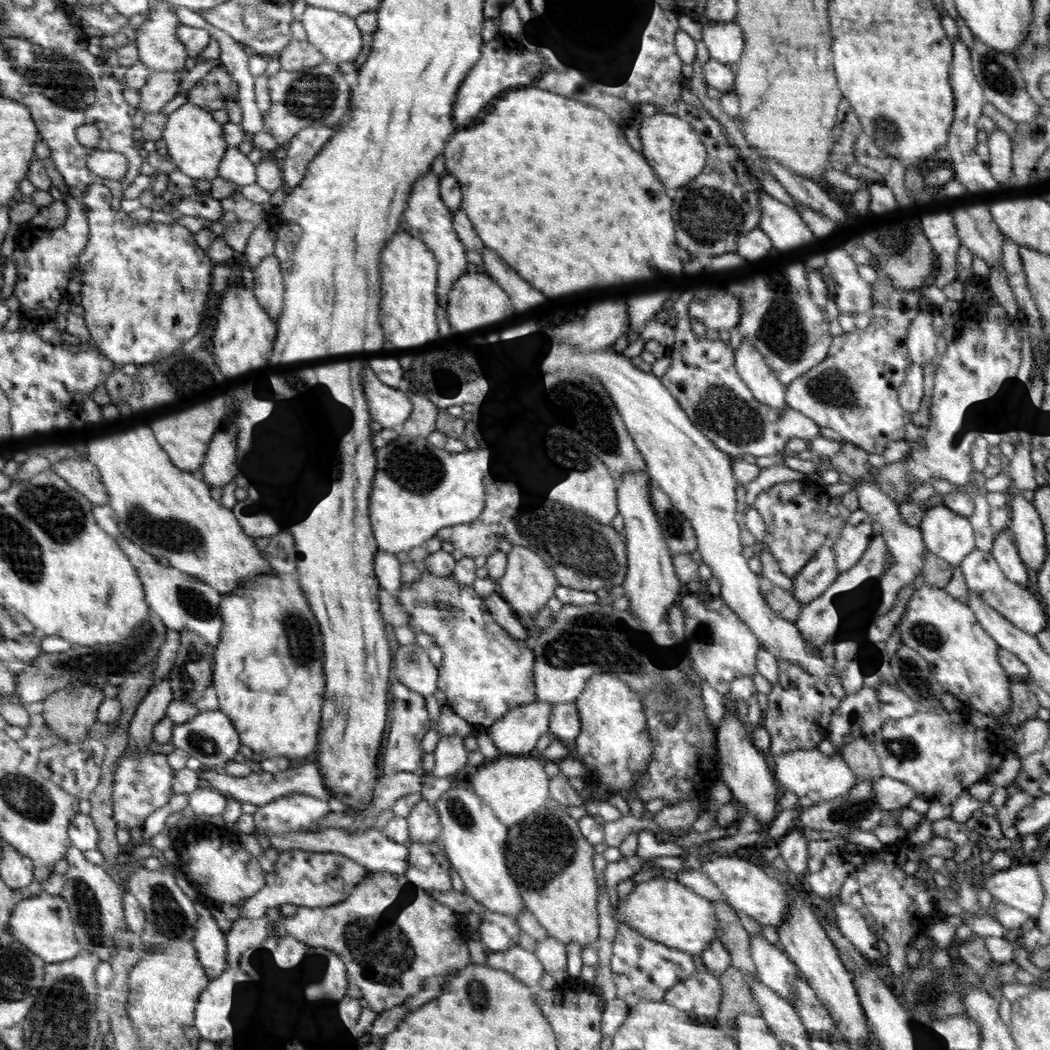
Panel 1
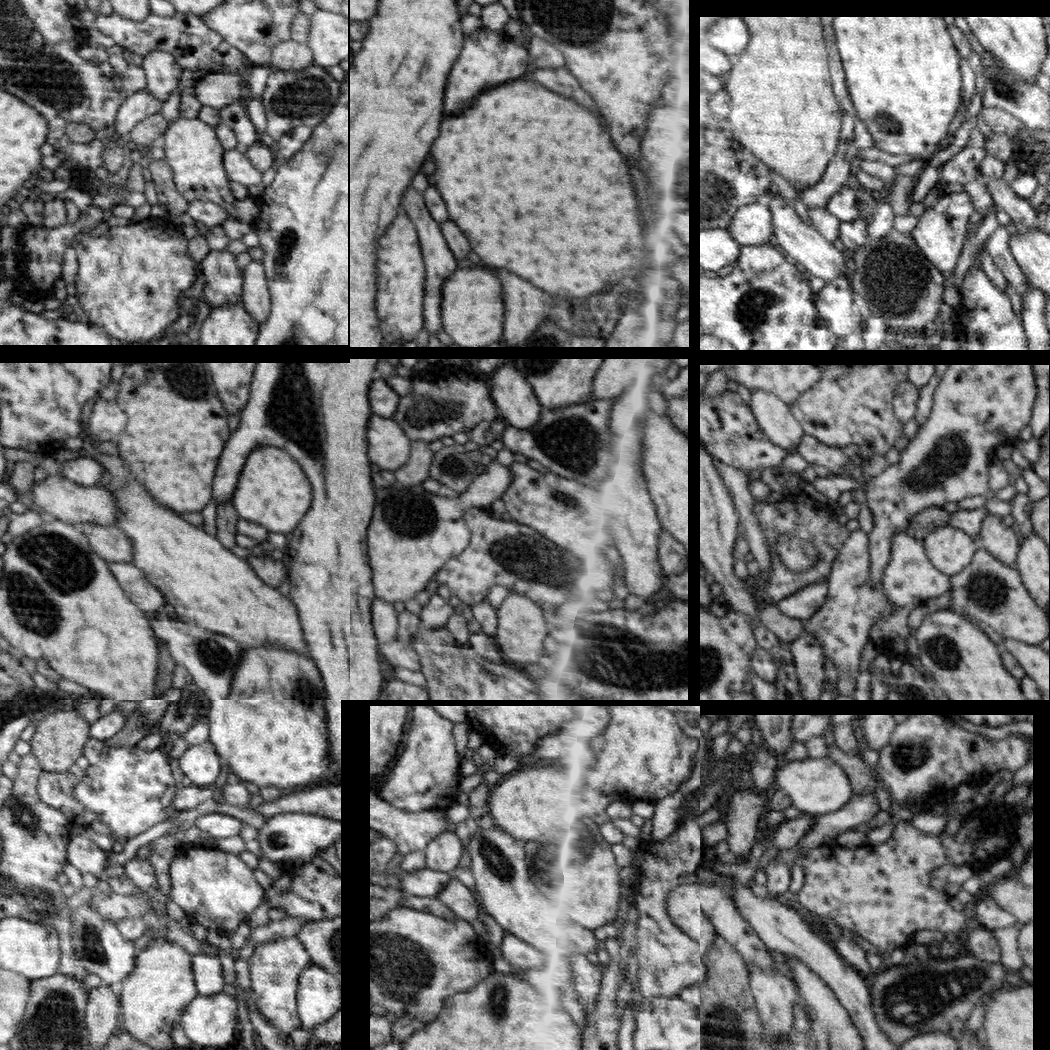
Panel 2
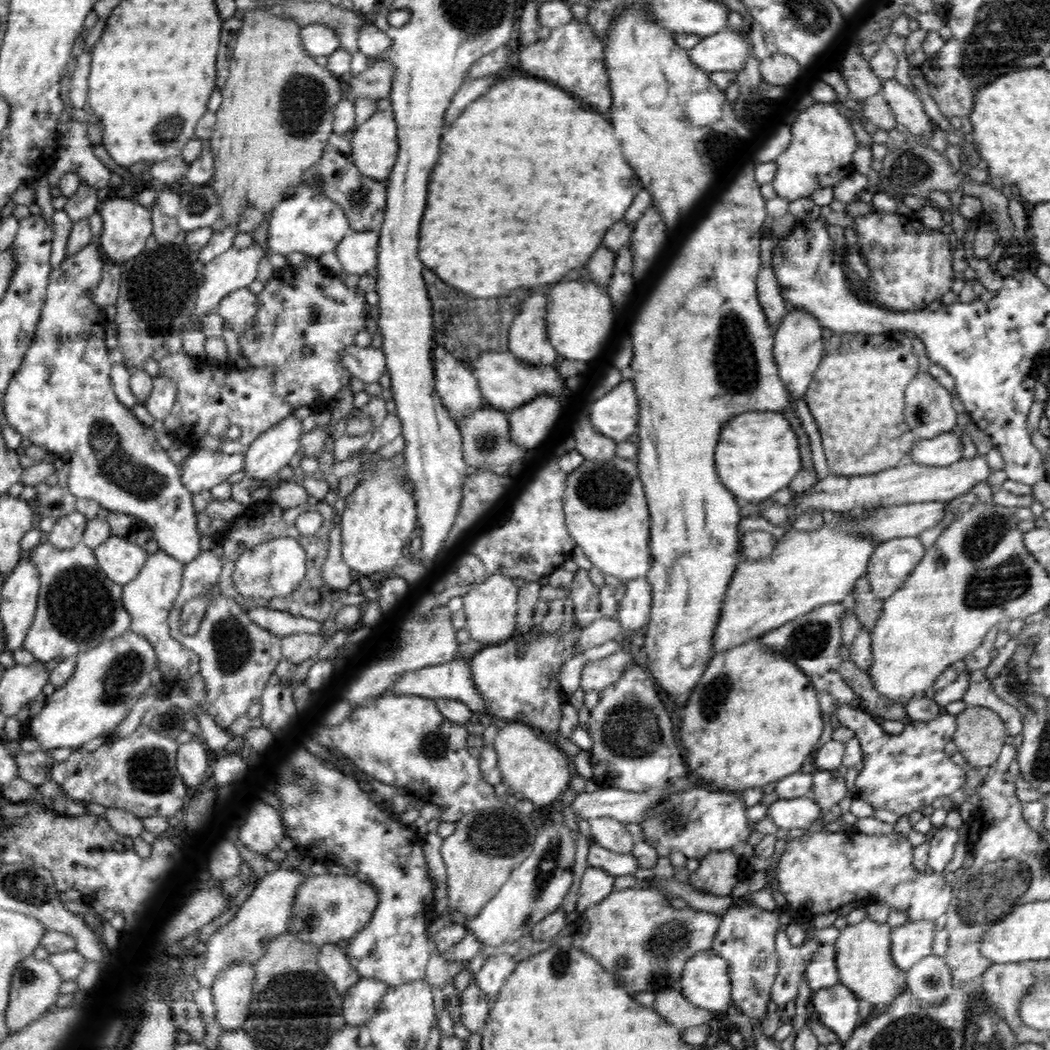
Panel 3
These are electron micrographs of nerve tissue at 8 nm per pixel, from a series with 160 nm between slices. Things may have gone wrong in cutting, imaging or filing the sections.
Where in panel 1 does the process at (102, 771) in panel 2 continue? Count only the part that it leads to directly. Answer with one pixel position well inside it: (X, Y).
(143, 783)

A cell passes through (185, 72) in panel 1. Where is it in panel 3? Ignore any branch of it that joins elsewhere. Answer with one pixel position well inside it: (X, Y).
(904, 107)

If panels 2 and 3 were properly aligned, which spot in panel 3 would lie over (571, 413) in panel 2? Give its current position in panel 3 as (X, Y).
(484, 409)

